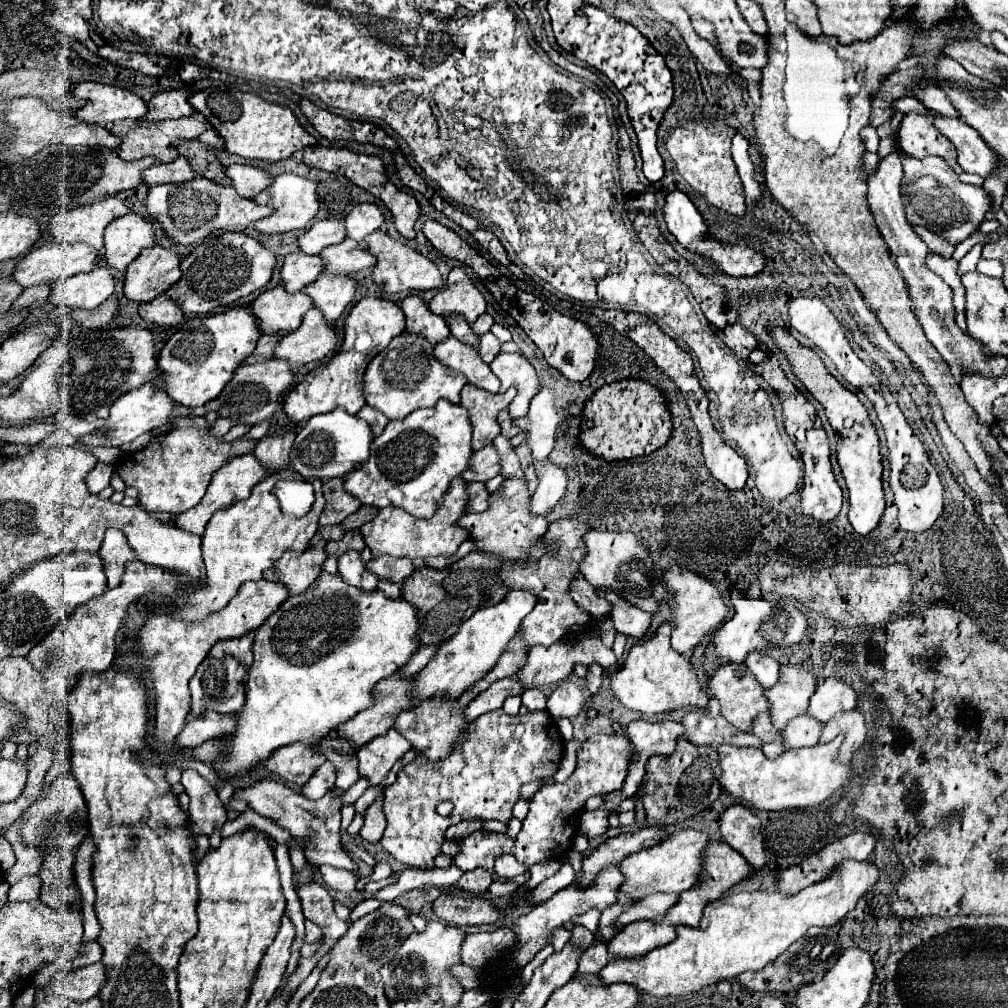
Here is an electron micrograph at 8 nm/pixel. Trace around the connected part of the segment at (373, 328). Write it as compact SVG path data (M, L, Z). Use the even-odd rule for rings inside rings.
M365 297L347 315L343 331L343 341L338 352L327 363L309 371L305 379L295 385L283 399L285 415L297 425L309 421L313 415L331 413L331 409L335 407L343 407L349 415L355 415L365 405L363 373L369 361L379 351L383 351L393 337L405 331L405 315L401 313L401 307L393 301Z

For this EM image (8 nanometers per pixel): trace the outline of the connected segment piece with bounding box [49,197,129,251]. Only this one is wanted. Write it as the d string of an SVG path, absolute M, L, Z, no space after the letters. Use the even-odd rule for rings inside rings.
M105 197L91 205L77 207L65 213L59 213L51 219L49 233L57 243L87 243L89 247L103 249L103 231L113 221L127 213L129 209L117 197Z

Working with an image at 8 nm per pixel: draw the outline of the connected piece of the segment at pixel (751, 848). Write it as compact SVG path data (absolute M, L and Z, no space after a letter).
M731 805L719 819L723 839L739 851L751 865L753 873L765 867L765 847L759 819L743 805Z

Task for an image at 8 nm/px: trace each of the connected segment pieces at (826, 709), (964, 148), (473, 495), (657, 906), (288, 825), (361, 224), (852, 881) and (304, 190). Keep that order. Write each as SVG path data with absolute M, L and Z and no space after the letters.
M825 679L817 685L815 693L811 695L807 715L817 719L819 723L827 723L833 715L841 711L851 711L857 705L857 693L843 683L841 679Z
M929 109L931 125L939 129L955 147L959 153L959 165L965 173L977 173L981 177L987 177L997 167L997 161L993 159L993 151L977 137L975 129L969 129L959 117L947 117L933 109Z
M467 483L467 491L469 491L469 503L465 507L465 513L477 513L477 511L485 511L487 509L487 489L483 483Z
M653 893L649 897L643 897L639 901L635 901L625 913L619 915L619 919L615 921L615 929L623 929L625 925L633 923L633 921L641 921L641 919L663 919L663 915L667 913L667 909L671 909L671 905L675 905L677 895L673 893Z
M263 779L263 781L255 783L253 787L247 787L247 789L235 793L237 799L245 799L253 811L257 811L263 817L273 819L277 825L285 827L293 837L307 839L309 847L305 847L305 855L313 865L333 865L339 869L347 869L355 877L359 877L357 875L359 867L353 863L353 859L341 847L341 833L339 833L341 795L343 795L343 791L335 787L335 789L327 791L325 797L321 797L317 801L309 801L301 793L295 793L287 785L277 783L273 779Z
M375 203L355 205L353 211L345 217L345 231L349 239L363 243L363 237L377 231L383 225L383 211Z
M845 861L845 865L839 865L827 881L809 885L793 897L781 897L779 893L767 891L727 893L705 907L699 927L675 927L675 941L657 947L647 955L629 959L613 957L607 967L599 971L599 979L603 985L629 983L641 993L655 997L683 997L707 985L725 979L731 981L745 971L763 969L791 943L801 939L809 927L831 927L841 921L877 879L879 871L871 861Z
M283 173L279 177L273 179L273 183L269 187L265 187L261 193L257 193L253 197L255 203L259 205L271 205L275 211L271 217L265 217L265 219L259 219L253 223L253 227L259 231L259 233L287 233L287 231L299 231L299 229L305 229L307 223L315 217L315 213L319 211L319 199L317 199L317 191L315 191L315 183L305 179L305 177L299 177L299 175L293 175L293 173Z

